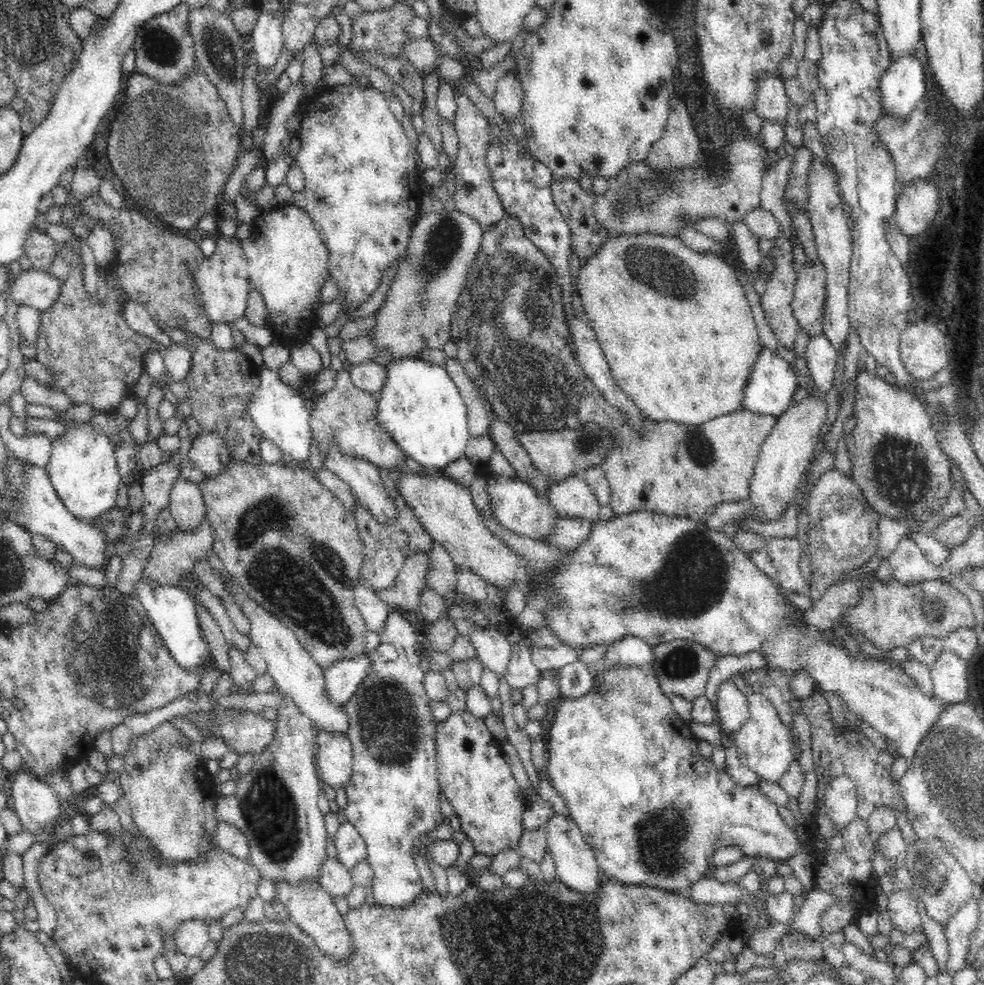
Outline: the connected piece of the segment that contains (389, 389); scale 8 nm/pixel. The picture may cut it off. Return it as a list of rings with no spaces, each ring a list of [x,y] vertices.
[[[420,357],[396,361],[387,368],[384,388],[379,394],[382,427],[390,431],[390,435],[394,436],[394,441],[407,457],[429,470],[443,470],[458,458],[465,456],[466,445],[471,438],[466,418],[466,404],[443,365],[425,361]]]

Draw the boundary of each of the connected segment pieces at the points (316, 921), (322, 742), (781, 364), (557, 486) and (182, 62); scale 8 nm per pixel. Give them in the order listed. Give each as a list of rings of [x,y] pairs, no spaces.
[[[307,879],[306,881],[292,884],[277,881],[275,889],[276,899],[280,900],[289,911],[289,917],[302,928],[302,931],[318,942],[318,947],[332,955],[334,958],[343,958],[351,954],[351,933],[344,927],[343,917],[337,912],[331,897],[322,889],[319,879]]]
[[[317,730],[316,733],[319,778],[334,789],[345,787],[353,770],[353,746],[347,732]]]
[[[763,348],[753,366],[753,373],[749,376],[749,389],[746,390],[746,404],[744,409],[752,410],[756,414],[780,417],[792,405],[792,398],[796,388],[800,386],[796,368],[781,358],[777,352]]]
[[[568,476],[546,489],[553,508],[562,517],[598,520],[601,505],[594,490],[581,476]]]
[[[178,2],[168,11],[162,14],[154,14],[152,18],[142,22],[142,26],[136,32],[132,53],[136,57],[136,72],[146,77],[158,79],[160,82],[178,82],[184,74],[190,72],[190,68],[197,63],[195,60],[195,47],[187,28],[187,15],[190,7],[183,2]]]

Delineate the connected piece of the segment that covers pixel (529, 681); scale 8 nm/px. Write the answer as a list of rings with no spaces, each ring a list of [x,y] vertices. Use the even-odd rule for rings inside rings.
[[[530,640],[515,644],[511,648],[511,657],[506,672],[506,680],[511,690],[524,690],[528,686],[534,686],[542,679],[541,671],[532,663]]]

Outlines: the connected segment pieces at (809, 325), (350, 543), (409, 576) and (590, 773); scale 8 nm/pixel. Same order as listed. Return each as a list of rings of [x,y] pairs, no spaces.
[[[818,256],[812,264],[807,264],[798,273],[794,285],[792,310],[799,327],[810,337],[823,332],[825,304],[828,286],[828,270]]]
[[[314,436],[311,440],[311,454],[309,469],[300,469],[286,465],[284,462],[275,464],[267,464],[262,462],[258,465],[250,464],[234,464],[229,466],[220,475],[212,479],[206,479],[197,483],[201,487],[203,496],[205,497],[205,505],[207,508],[207,515],[212,520],[212,527],[214,527],[214,535],[216,540],[214,542],[213,550],[223,562],[225,570],[229,572],[233,578],[233,582],[239,584],[241,589],[246,592],[254,602],[260,604],[269,610],[276,618],[280,619],[288,628],[292,629],[298,642],[304,647],[306,652],[319,667],[328,668],[331,664],[344,659],[357,659],[358,657],[366,656],[368,651],[364,645],[364,636],[366,636],[367,626],[365,618],[362,618],[360,609],[355,605],[354,589],[352,586],[356,580],[360,579],[360,564],[362,564],[362,553],[359,552],[363,543],[360,542],[359,533],[355,526],[354,517],[352,513],[348,512],[344,504],[337,497],[332,494],[328,488],[320,483],[314,475],[315,470],[323,468],[324,455],[320,453],[320,447]]]
[[[418,550],[410,554],[398,573],[392,588],[377,591],[377,595],[388,603],[390,609],[414,610],[419,613],[420,594],[430,590],[427,576],[430,568],[428,552]]]
[[[622,662],[599,663],[599,674],[594,678],[594,686],[586,694],[578,698],[561,696],[558,699],[558,707],[554,714],[554,721],[550,732],[548,732],[548,770],[547,773],[558,796],[564,800],[569,810],[569,817],[584,835],[586,842],[595,854],[598,867],[606,875],[616,878],[618,883],[626,885],[645,885],[657,887],[658,889],[673,891],[687,895],[691,883],[702,879],[708,869],[713,865],[712,856],[722,846],[739,846],[746,857],[758,857],[760,859],[770,858],[774,862],[785,861],[794,856],[800,848],[807,849],[814,856],[816,850],[822,850],[822,841],[818,842],[808,839],[806,842],[798,839],[795,830],[784,823],[782,816],[778,813],[779,806],[770,801],[759,785],[751,787],[740,786],[726,772],[725,768],[716,766],[711,758],[700,755],[698,751],[698,740],[694,733],[688,728],[688,723],[679,717],[674,710],[670,697],[662,692],[658,676],[647,666],[625,666]]]

